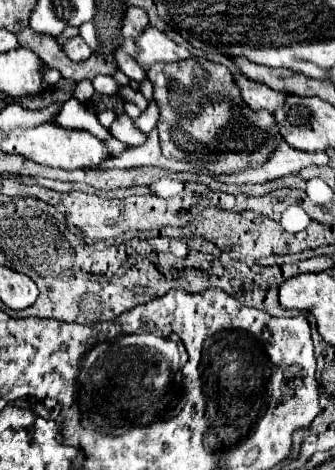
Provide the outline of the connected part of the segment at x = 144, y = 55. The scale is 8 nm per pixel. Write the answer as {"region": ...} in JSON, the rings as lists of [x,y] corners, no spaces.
{"region":[[[146,26],[144,32],[134,38],[136,42],[136,62],[144,68],[144,72],[148,72],[154,64],[158,62],[178,62],[178,60],[184,60],[184,58],[190,58],[190,52],[176,44],[174,40],[170,40],[164,32],[160,32],[158,28],[154,26]]]}

